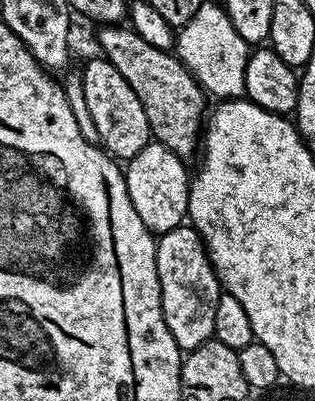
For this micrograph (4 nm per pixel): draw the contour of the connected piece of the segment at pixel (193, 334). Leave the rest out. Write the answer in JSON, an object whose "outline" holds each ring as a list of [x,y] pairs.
{"outline":[[[181,224],[156,238],[156,271],[162,316],[181,351],[187,352],[213,341],[214,316],[218,312],[222,287],[204,241],[191,224]]]}

